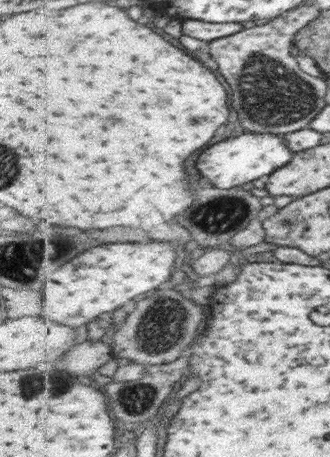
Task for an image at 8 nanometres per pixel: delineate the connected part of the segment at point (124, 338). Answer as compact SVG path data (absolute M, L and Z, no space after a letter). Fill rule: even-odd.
M176 288L176 292L158 290L147 294L137 301L136 308L114 334L114 354L140 364L170 364L181 358L188 346L199 337L196 330L202 320L206 320L202 306L196 304L194 298L185 298L183 288Z

